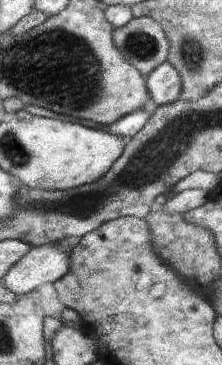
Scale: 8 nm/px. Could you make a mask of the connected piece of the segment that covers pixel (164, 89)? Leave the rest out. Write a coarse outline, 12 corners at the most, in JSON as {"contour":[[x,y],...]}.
{"contour":[[166,60],[147,77],[157,106],[178,101],[180,74]]}

